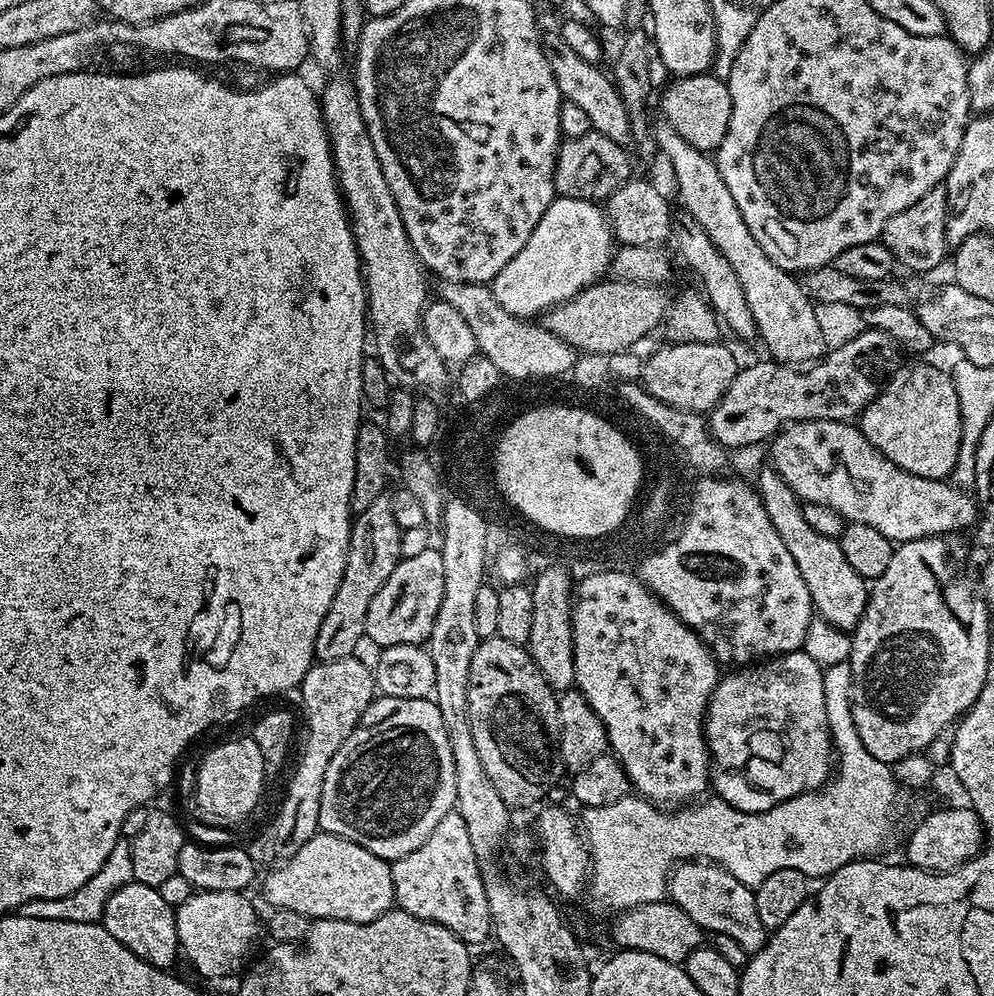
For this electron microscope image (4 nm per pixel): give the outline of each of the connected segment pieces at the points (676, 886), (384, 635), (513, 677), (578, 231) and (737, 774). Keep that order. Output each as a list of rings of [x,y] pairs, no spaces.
[[[686,860],[675,865],[668,877],[668,891],[671,903],[676,904],[698,926],[708,934],[726,934],[742,946],[750,954],[761,952],[770,939],[770,930],[758,918],[756,894],[753,889],[746,887],[728,868],[721,864],[714,864],[707,860]]]
[[[430,546],[414,558],[401,558],[394,566],[394,574],[382,582],[382,590],[374,594],[370,610],[366,610],[364,635],[384,649],[403,644],[423,645],[432,633],[434,618],[438,618],[438,606],[442,606],[442,551]]]
[[[493,635],[488,639],[481,639],[480,645],[474,650],[474,658],[470,662],[470,686],[468,687],[468,705],[470,706],[470,734],[474,734],[474,746],[478,750],[478,758],[482,758],[482,766],[486,770],[486,778],[494,782],[494,790],[498,790],[509,809],[528,808],[531,804],[539,805],[544,795],[559,782],[560,776],[565,775],[564,764],[560,761],[560,719],[558,718],[558,696],[546,682],[542,670],[534,662],[523,644],[506,642],[501,636]]]
[[[557,196],[546,210],[546,214],[538,218],[534,234],[526,238],[526,246],[522,246],[522,250],[518,250],[518,254],[514,254],[514,258],[510,258],[506,266],[502,266],[500,273],[490,281],[490,287],[502,310],[506,310],[511,316],[536,318],[556,304],[573,300],[583,288],[597,283],[609,271],[613,255],[614,237],[612,227],[608,225],[605,209],[599,203],[590,200]]]
[[[801,650],[785,652],[783,656],[769,659],[767,662],[756,662],[743,670],[729,672],[732,673],[729,676],[728,673],[721,675],[720,681],[716,683],[716,689],[713,690],[708,703],[708,714],[704,717],[704,736],[708,739],[708,755],[715,768],[710,776],[710,784],[714,792],[716,788],[715,795],[743,812],[765,812],[774,806],[778,806],[784,800],[823,789],[834,772],[834,748],[830,743],[832,734],[826,722],[826,697],[822,694],[824,669],[820,667],[820,664],[814,662],[814,658],[810,658]]]

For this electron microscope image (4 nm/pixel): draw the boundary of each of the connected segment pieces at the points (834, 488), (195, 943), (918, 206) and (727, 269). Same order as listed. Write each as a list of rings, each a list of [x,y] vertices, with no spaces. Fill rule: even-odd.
[[[799,420],[797,424],[785,424],[770,441],[772,447],[771,467],[794,490],[804,504],[830,506],[838,510],[845,521],[862,526],[874,526],[874,530],[886,534],[893,542],[947,537],[947,532],[956,532],[959,528],[971,529],[977,523],[978,505],[971,495],[967,496],[963,487],[947,479],[931,480],[918,474],[902,470],[890,458],[886,458],[865,438],[855,423],[842,420]]]
[[[210,891],[194,892],[186,902],[177,905],[176,925],[183,955],[190,958],[191,964],[208,978],[220,978],[236,971],[239,973],[246,965],[247,958],[251,954],[259,932],[262,932],[262,922],[258,920],[258,914],[251,902],[241,892],[234,891]]]
[[[941,186],[922,194],[914,206],[906,206],[902,214],[894,214],[890,222],[882,230],[880,240],[890,250],[897,265],[909,268],[909,273],[932,272],[944,260],[944,255],[950,252],[950,245],[946,238],[948,225],[948,189]]]
[[[685,210],[675,217],[675,240],[681,258],[688,263],[689,270],[700,279],[701,286],[699,285],[699,287],[723,325],[727,329],[729,327],[738,339],[755,341],[758,333],[754,314],[750,314],[750,306],[746,306],[746,293],[742,290],[742,282],[738,282],[738,274],[734,274],[734,266],[730,266],[730,262],[726,262],[726,258],[710,240],[710,234],[706,234],[704,227]]]

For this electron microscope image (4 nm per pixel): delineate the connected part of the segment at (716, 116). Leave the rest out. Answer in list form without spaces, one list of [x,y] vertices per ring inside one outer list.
[[[713,74],[677,76],[671,82],[665,83],[660,92],[664,92],[660,96],[663,123],[678,130],[678,134],[682,134],[682,138],[686,138],[686,142],[690,142],[690,146],[698,151],[715,153],[730,126],[732,103],[727,83]]]

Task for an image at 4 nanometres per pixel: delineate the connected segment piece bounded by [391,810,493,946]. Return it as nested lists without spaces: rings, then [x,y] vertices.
[[[448,812],[446,818],[430,830],[430,838],[426,838],[418,850],[410,850],[410,854],[391,861],[391,865],[395,903],[406,914],[446,926],[446,930],[469,946],[480,944],[487,936],[489,939],[493,935],[482,874],[460,812]]]

